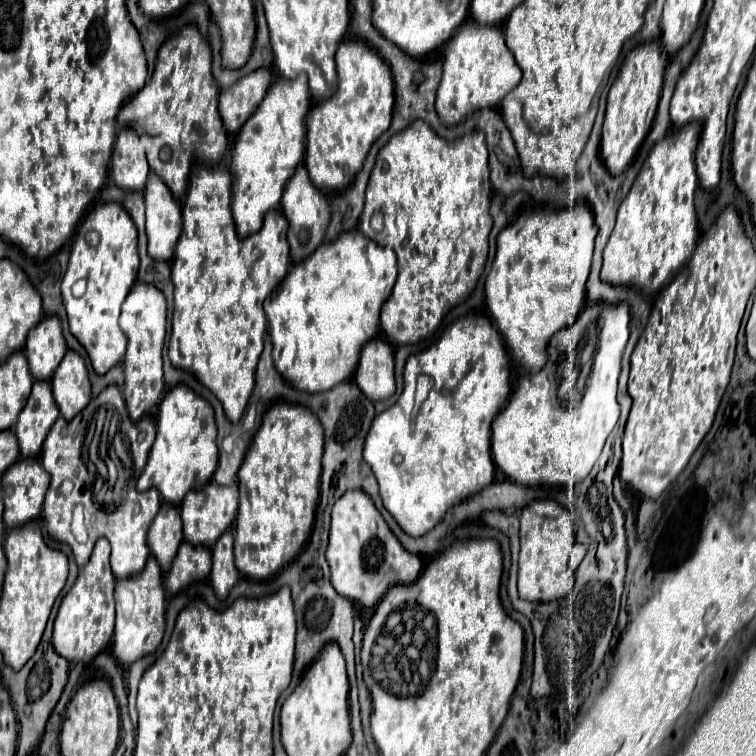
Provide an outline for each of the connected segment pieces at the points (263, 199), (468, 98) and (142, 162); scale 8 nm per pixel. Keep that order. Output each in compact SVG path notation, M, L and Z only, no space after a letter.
M304 75L270 85L256 113L244 123L234 143L230 169L234 173L232 215L240 237L248 237L262 227L268 209L280 207L280 197L294 169L304 161L304 117L310 107L310 91Z
M468 19L464 25L460 25L460 29L456 29L456 37L444 45L442 53L444 67L436 97L436 111L446 125L458 123L476 109L498 107L502 97L510 93L522 77L522 71L514 63L514 57L504 43L504 31L496 25L482 27Z
M122 129L114 143L112 179L122 189L142 191L148 173L150 167L144 155L144 145L140 145L140 137L136 137L136 131L132 129Z

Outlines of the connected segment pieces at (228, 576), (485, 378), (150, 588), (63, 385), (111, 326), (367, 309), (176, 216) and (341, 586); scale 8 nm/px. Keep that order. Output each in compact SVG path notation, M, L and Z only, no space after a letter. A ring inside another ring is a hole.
M226 531L212 547L210 583L212 583L218 599L224 599L240 577L240 573L234 565L232 549L234 549L234 535L230 531Z
M466 315L452 323L442 339L430 348L412 355L404 367L404 389L398 401L376 415L364 445L364 461L374 471L384 507L396 523L412 537L428 533L444 513L458 501L478 493L494 479L494 461L490 455L490 423L510 395L510 359L504 341L494 323L484 315ZM424 373L434 379L434 387L416 417L416 433L410 429L410 413L414 409L416 377Z
M148 557L146 567L128 579L116 581L116 629L114 629L114 641L112 651L118 657L122 665L130 665L136 659L152 653L158 649L164 637L166 621L166 599L164 599L164 585L162 585L162 569L156 561L156 557Z
M68 349L50 383L54 401L58 403L60 415L64 419L72 419L90 403L92 385L88 369L84 359L74 349Z
M96 205L78 229L78 237L74 239L68 271L62 279L62 297L68 313L70 331L76 339L86 347L92 367L98 375L104 375L110 367L122 361L126 353L126 335L120 327L120 305L126 299L130 287L136 281L138 273L138 241L136 241L136 225L132 225L132 217L120 209L120 205ZM96 231L98 243L90 245L86 241L86 233ZM78 279L86 279L86 291L82 297L72 295L72 285Z
M358 231L320 245L308 261L292 265L284 283L264 301L280 375L296 389L318 393L346 381L366 341L376 337L380 307L396 281L396 255Z
M152 173L144 189L148 253L154 259L172 259L182 231L182 211L172 191Z
M360 489L344 493L334 503L326 561L334 589L362 607L374 607L388 587L396 583L412 583L422 571L420 557L402 547L374 501L368 493L360 493Z

